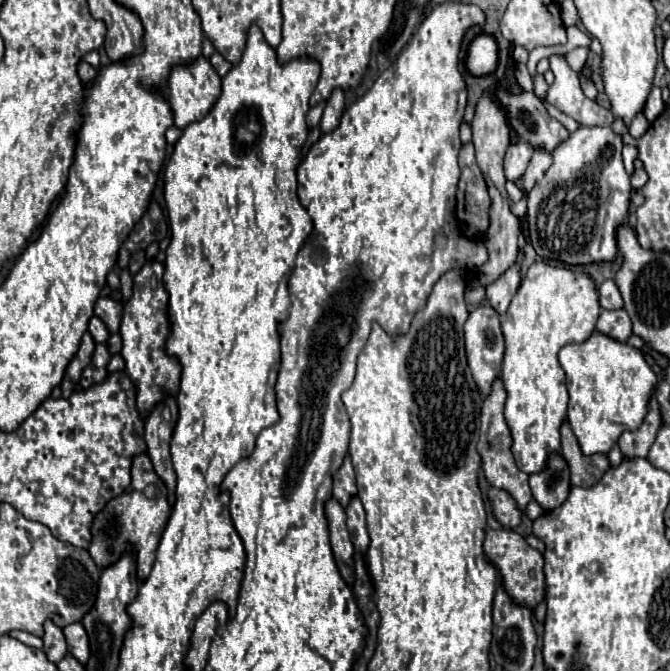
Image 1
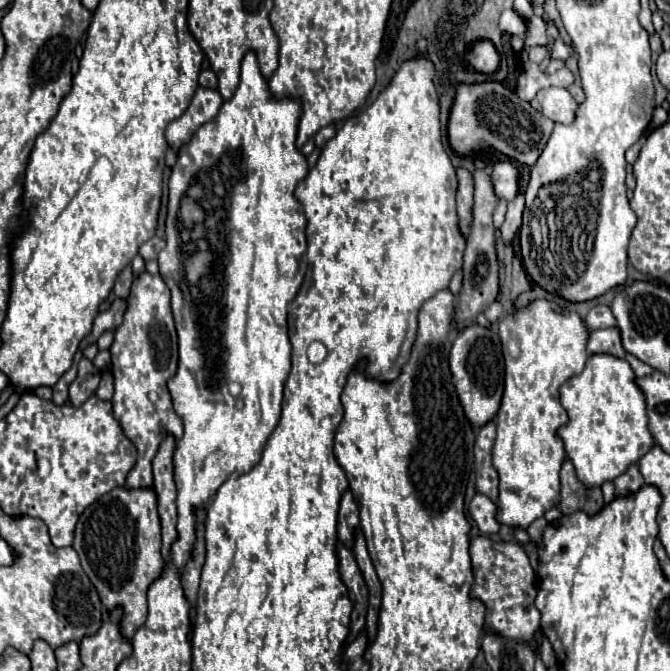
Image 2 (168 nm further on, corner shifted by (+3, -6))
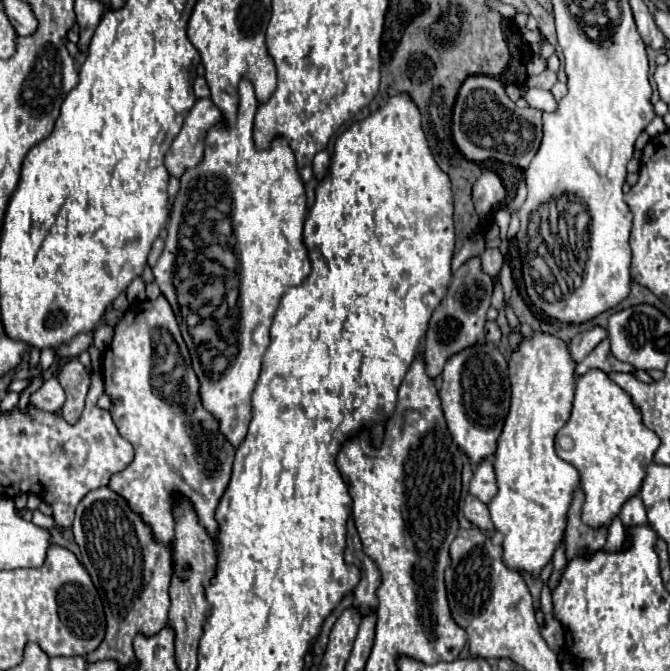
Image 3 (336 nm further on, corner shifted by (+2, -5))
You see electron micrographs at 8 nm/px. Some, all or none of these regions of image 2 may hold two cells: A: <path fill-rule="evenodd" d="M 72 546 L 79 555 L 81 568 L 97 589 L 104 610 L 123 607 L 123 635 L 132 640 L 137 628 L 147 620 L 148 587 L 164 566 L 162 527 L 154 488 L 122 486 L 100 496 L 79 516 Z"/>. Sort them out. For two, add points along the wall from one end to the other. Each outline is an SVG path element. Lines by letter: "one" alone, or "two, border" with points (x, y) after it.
A: one

